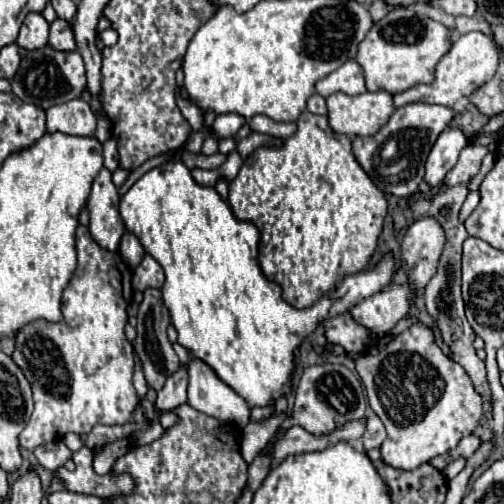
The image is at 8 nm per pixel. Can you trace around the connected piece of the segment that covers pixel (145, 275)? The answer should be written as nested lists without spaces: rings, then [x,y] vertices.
[[[146,254],[142,258],[142,262],[138,264],[138,268],[134,270],[132,284],[134,284],[136,290],[162,288],[162,284],[164,284],[164,270],[162,270],[162,266],[150,254]]]

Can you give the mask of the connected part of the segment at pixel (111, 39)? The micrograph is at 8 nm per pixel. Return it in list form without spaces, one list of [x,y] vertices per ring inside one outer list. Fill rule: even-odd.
[[[113,28],[106,29],[99,32],[96,39],[96,45],[101,47],[110,47],[116,44],[118,40],[118,34]]]

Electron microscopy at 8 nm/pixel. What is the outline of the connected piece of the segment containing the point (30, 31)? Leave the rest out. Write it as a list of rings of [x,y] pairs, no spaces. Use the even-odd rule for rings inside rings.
[[[30,12],[24,18],[16,44],[26,50],[36,50],[36,48],[46,46],[46,42],[48,42],[48,22],[44,20],[42,14]]]

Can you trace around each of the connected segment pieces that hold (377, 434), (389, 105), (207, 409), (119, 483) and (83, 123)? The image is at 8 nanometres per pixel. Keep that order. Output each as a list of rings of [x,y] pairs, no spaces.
[[[372,416],[366,420],[366,432],[364,432],[362,440],[364,440],[366,450],[380,448],[380,444],[386,440],[386,430],[384,430],[384,424],[378,416]]]
[[[384,90],[364,92],[360,96],[348,96],[344,92],[338,92],[328,96],[326,102],[332,130],[350,138],[376,134],[396,110],[392,94]]]
[[[190,356],[188,372],[188,404],[192,408],[202,410],[204,414],[228,424],[238,422],[240,410],[240,428],[244,428],[250,422],[250,406],[246,404],[246,400],[240,398],[230,386],[226,386],[206,362]]]
[[[82,446],[72,456],[76,470],[70,472],[64,466],[54,470],[54,476],[66,486],[66,490],[76,494],[88,494],[88,496],[114,496],[114,494],[130,494],[134,488],[134,480],[128,474],[120,476],[98,476],[92,470],[92,450],[88,446]]]
[[[82,98],[56,104],[46,110],[48,132],[64,132],[74,136],[94,136],[96,130],[96,114],[88,102]]]

